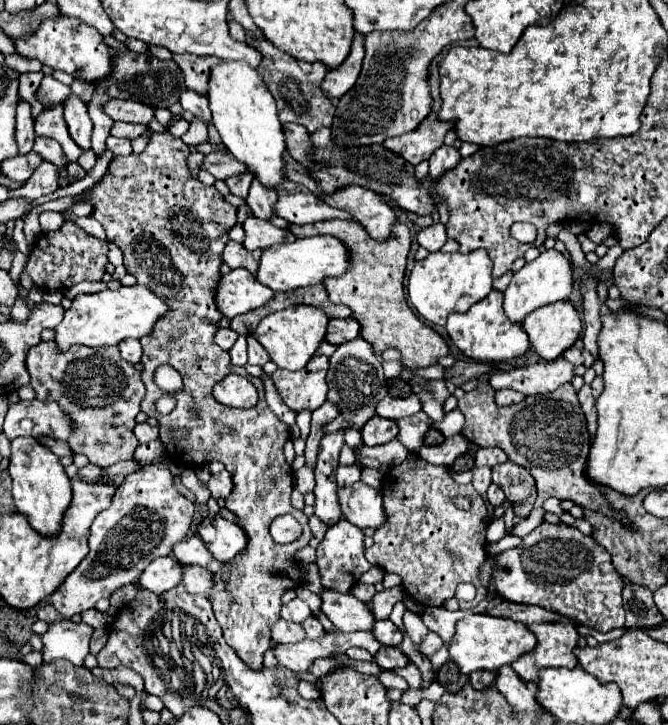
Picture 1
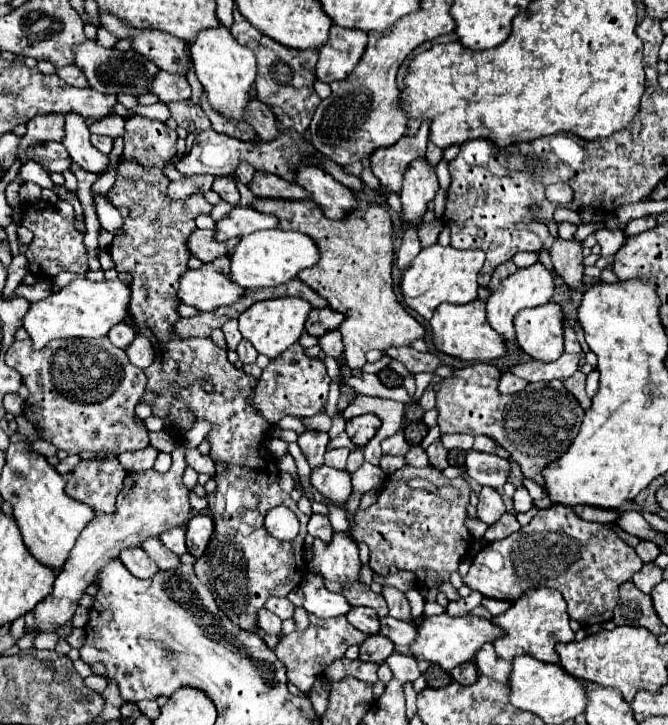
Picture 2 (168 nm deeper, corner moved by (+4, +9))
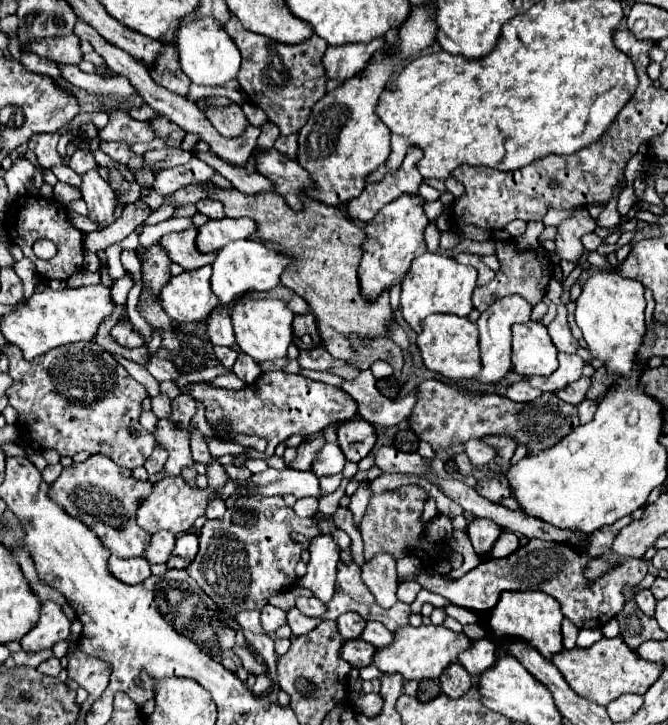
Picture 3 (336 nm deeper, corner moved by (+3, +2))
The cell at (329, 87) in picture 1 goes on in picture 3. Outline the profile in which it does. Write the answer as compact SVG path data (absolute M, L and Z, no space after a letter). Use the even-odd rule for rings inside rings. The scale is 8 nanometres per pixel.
M384 38L372 40L370 44L344 44L342 48L328 46L322 58L328 78L348 80L366 68L370 56L384 46Z

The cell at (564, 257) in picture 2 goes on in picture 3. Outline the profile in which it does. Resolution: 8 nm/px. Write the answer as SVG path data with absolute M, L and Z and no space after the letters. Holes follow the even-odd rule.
M578 210L570 220L562 222L558 226L558 236L556 236L556 254L560 256L560 260L578 262L584 256L582 236L594 232L594 228L596 222L590 218L586 210Z

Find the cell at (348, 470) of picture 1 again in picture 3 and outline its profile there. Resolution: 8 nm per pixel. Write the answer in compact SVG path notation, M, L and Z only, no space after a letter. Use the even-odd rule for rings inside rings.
M326 442L312 464L312 472L316 472L318 476L332 476L332 474L340 474L344 464L346 464L346 458L342 456L342 450L338 448L338 444Z

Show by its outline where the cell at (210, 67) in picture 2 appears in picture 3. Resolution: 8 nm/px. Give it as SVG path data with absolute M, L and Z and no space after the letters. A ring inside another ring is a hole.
M200 18L182 24L178 32L178 50L180 50L180 66L194 84L222 86L238 76L242 56L234 40L226 34L226 30L216 20Z

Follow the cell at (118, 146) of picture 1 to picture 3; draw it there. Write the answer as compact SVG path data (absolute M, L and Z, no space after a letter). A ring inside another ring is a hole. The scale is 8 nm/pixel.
M76 150L70 158L70 168L74 168L78 174L84 174L86 170L90 168L98 168L96 160L94 160L94 154L90 150Z

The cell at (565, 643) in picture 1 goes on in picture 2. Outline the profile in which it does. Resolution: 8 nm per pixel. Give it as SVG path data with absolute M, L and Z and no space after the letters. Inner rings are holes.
M557 589L525 591L521 597L511 601L511 607L505 613L493 617L491 623L503 629L503 637L493 641L495 653L509 663L517 655L531 655L543 663L557 663L559 657L555 653L555 643L573 641L573 637L575 637L575 633L569 627L567 603Z

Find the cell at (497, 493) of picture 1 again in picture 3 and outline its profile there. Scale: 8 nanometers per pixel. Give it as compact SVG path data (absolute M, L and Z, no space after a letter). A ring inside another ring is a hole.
M474 518L474 522L468 526L468 536L476 554L490 552L500 532L502 532L502 526L494 524L494 520L488 520L488 518Z

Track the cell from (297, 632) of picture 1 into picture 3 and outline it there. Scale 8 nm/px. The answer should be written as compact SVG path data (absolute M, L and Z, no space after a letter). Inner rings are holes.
M258 610L240 612L240 614L236 616L236 622L238 622L240 628L244 628L244 630L250 630L250 632L254 632L254 634L266 634L266 632L262 632L262 624L260 624L260 620L258 620Z

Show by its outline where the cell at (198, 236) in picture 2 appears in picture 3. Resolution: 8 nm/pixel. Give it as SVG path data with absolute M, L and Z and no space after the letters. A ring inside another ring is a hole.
M194 228L184 232L172 232L160 238L160 244L168 250L170 260L180 264L184 270L196 270L200 266L206 266L206 254L198 252L198 246L194 244L198 232Z

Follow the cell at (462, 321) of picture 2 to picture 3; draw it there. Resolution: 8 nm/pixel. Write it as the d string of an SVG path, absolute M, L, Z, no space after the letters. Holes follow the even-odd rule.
M432 314L422 320L422 332L418 336L418 348L424 358L426 368L450 378L464 380L474 378L482 370L480 348L478 348L478 326L468 316L452 316L452 314Z

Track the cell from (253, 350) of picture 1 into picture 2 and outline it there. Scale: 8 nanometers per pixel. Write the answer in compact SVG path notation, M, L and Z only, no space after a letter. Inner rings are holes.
M245 339L237 345L235 353L239 355L239 361L241 361L241 363L255 363L255 359L257 359L257 351L255 351Z

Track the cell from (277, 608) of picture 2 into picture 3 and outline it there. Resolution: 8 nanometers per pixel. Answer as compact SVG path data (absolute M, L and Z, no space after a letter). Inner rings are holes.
M266 604L266 606L260 610L260 614L262 614L262 616L260 616L262 626L264 626L264 630L266 630L268 634L274 634L280 626L288 624L286 612L284 612L284 610L280 610L280 608L276 608L276 606Z

